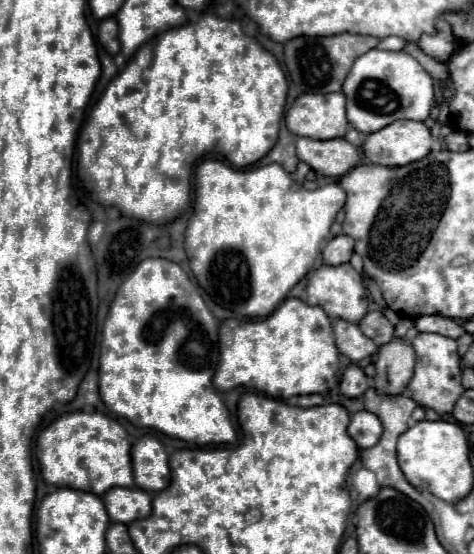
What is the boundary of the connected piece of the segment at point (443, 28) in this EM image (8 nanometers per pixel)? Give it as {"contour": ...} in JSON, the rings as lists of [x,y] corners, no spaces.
{"contour":[[[438,19],[436,29],[438,29],[436,35],[422,35],[418,45],[426,55],[434,57],[436,61],[446,61],[454,51],[454,35],[446,19]]]}

